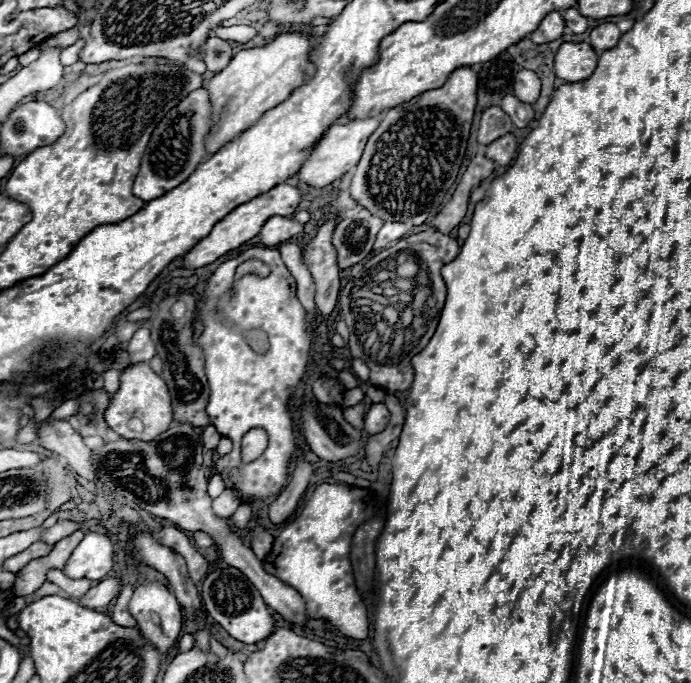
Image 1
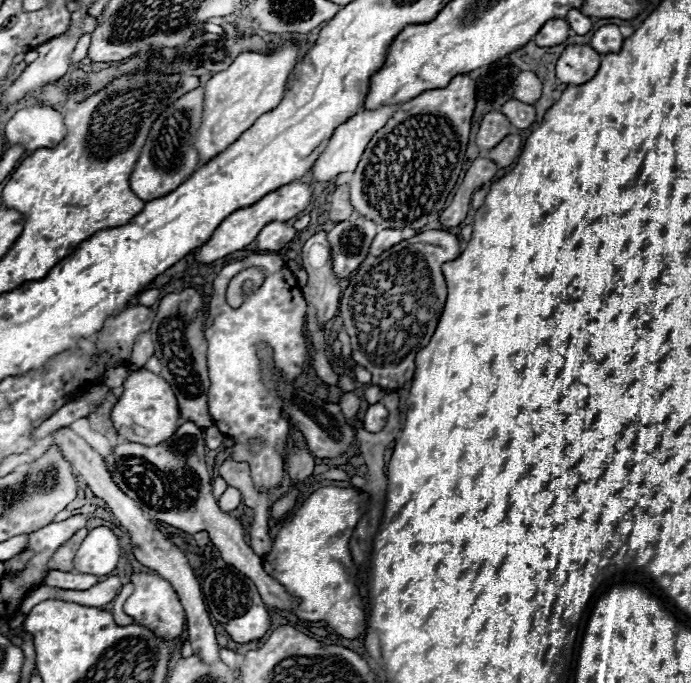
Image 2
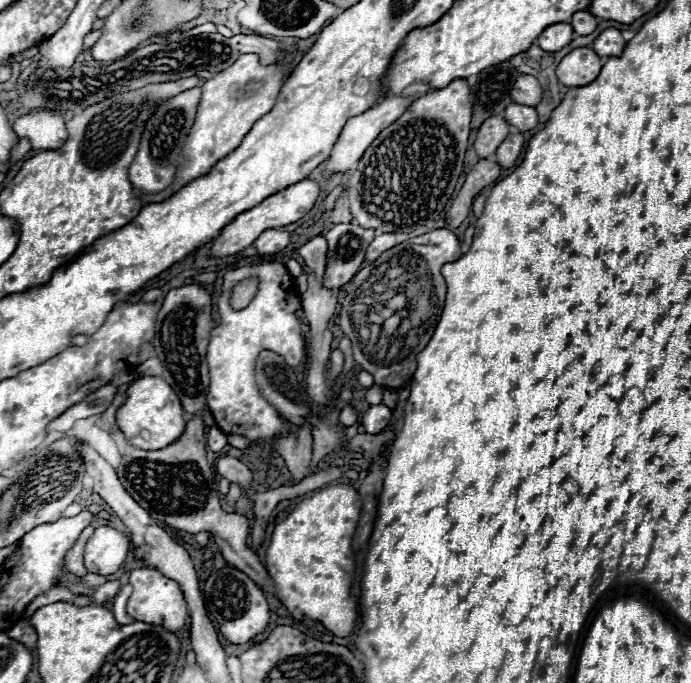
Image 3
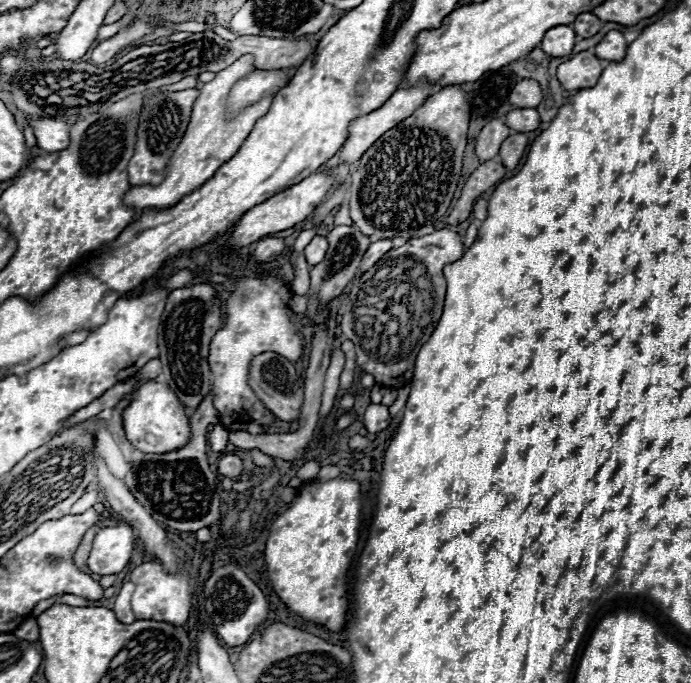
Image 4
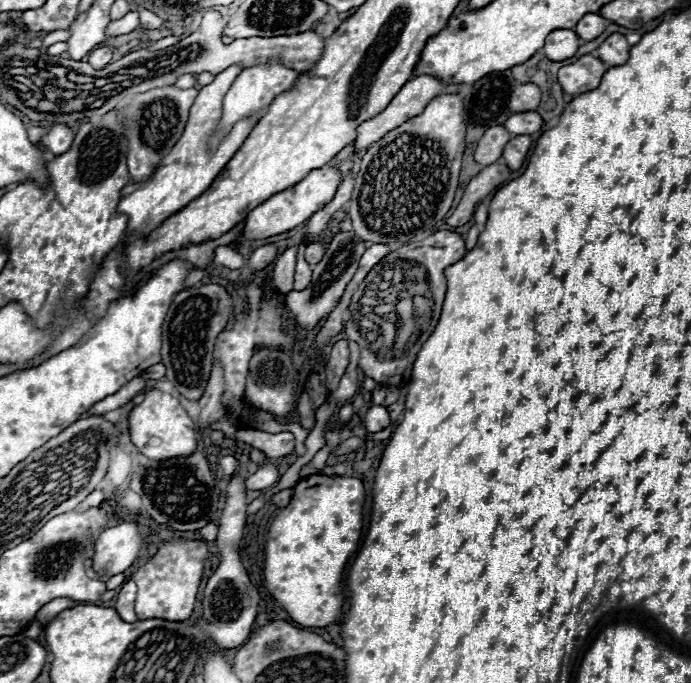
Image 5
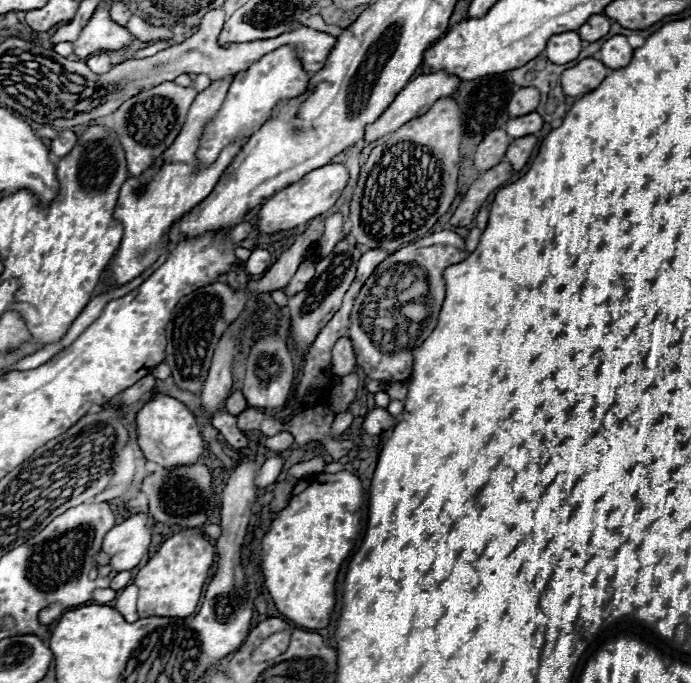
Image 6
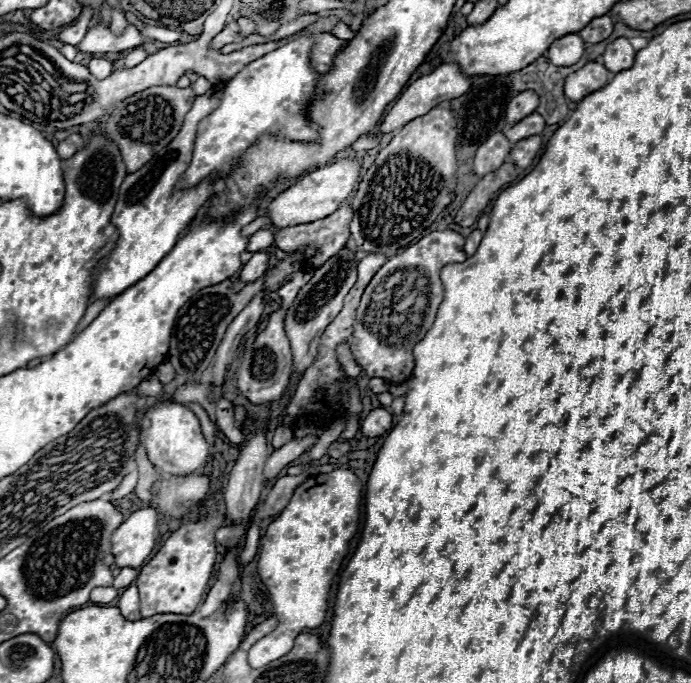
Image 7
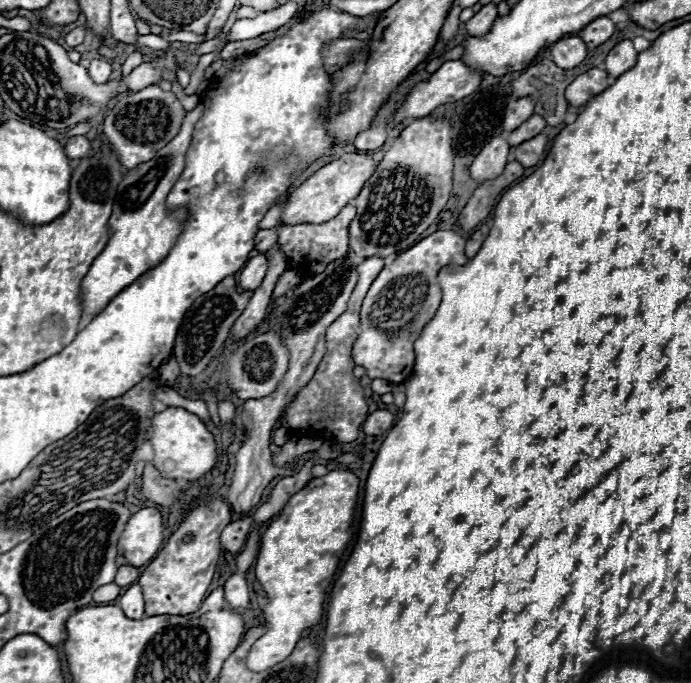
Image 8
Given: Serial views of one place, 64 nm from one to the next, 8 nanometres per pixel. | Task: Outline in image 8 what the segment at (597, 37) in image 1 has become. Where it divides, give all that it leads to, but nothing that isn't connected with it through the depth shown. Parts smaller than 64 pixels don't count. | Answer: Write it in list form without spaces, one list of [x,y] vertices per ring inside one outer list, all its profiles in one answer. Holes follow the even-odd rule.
[[[630,40],[618,42],[618,44],[608,52],[608,56],[606,56],[606,60],[604,60],[606,72],[608,72],[612,78],[620,76],[622,72],[630,70],[630,68],[636,64],[636,56],[638,56],[638,52],[634,50],[634,46],[632,46]]]

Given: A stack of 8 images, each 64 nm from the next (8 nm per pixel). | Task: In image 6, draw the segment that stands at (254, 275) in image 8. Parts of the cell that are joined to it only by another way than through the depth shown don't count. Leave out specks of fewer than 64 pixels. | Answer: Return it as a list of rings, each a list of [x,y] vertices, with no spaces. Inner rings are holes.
[[[256,248],[256,250],[250,254],[250,258],[244,262],[246,272],[248,272],[248,274],[262,274],[262,272],[266,272],[266,270],[268,270],[270,260],[272,260],[270,250]]]

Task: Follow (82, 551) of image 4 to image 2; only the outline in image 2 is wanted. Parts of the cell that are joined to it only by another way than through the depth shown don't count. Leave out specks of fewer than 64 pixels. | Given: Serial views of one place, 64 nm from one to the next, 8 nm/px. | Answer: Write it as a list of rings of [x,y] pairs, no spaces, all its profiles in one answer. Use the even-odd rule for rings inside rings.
[[[86,528],[78,530],[68,542],[64,542],[56,552],[54,556],[50,558],[48,566],[46,566],[46,572],[52,568],[52,570],[62,570],[62,572],[70,572],[72,570],[72,564],[74,564],[74,556],[76,556],[76,548],[82,544],[84,536],[88,534]]]

